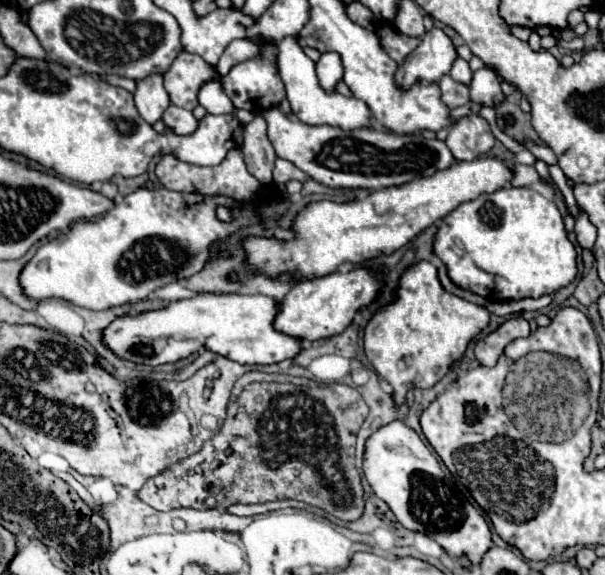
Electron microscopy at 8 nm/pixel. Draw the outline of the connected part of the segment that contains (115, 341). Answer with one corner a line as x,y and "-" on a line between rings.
204,293
192,299
172,301
160,311
118,317
104,331
104,343
118,357
146,365
174,363
194,353
200,345
242,365
272,365
294,359
302,351
300,339
274,329
278,311
280,303
266,295

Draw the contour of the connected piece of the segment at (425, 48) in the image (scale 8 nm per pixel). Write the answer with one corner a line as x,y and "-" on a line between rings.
432,29
422,37
420,45
398,65
394,81
402,89
410,89
414,83
426,79
436,83
450,71
454,59
456,49
452,41
444,35
442,29

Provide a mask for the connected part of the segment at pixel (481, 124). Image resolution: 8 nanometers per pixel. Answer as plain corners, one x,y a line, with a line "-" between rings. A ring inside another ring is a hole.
480,115
462,117
456,125
450,127
446,145
458,161
472,161
486,155
494,147
496,139
488,121

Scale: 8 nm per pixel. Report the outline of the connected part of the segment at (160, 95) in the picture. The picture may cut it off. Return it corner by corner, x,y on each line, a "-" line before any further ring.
154,73
136,81
134,105
140,117
148,123
156,123
162,117
164,109
170,105
170,97
162,83
162,73

